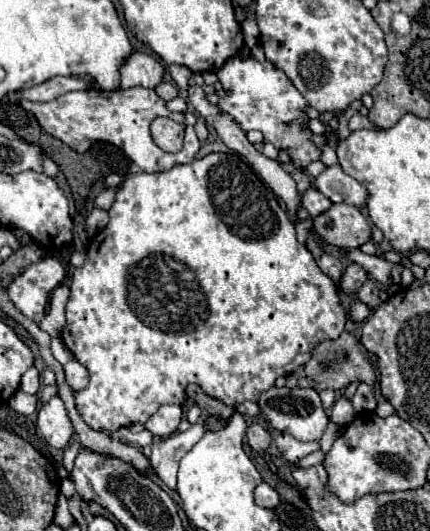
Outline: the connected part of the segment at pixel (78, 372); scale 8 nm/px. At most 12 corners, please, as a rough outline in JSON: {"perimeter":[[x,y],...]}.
{"perimeter":[[76,359],[64,365],[66,381],[74,391],[88,385],[88,369]]}

